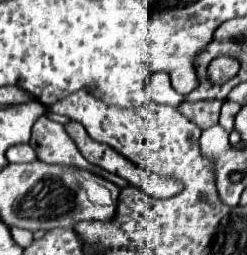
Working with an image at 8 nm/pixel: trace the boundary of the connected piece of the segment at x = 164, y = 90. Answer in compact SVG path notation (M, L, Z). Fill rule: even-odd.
M165 73L153 75L151 81L149 81L149 85L151 85L151 99L153 99L155 103L165 103L165 105L179 107L179 105L185 101L183 95L179 95L177 91L171 89L169 75L165 75Z

